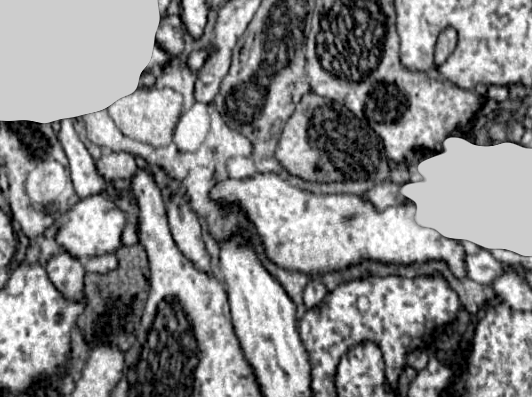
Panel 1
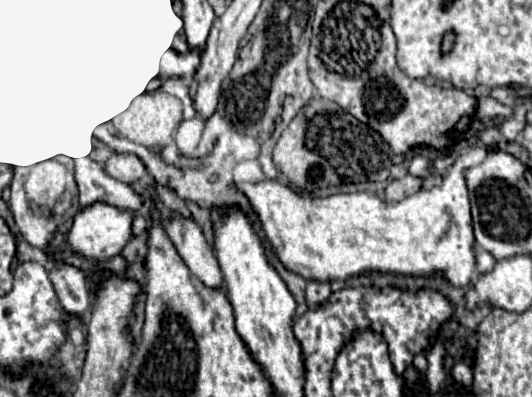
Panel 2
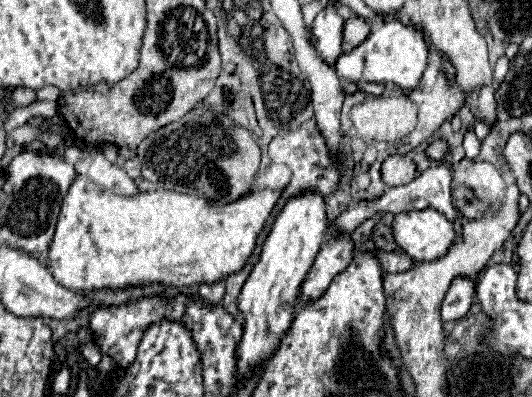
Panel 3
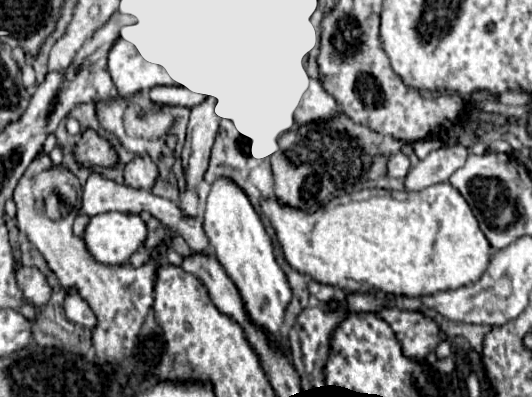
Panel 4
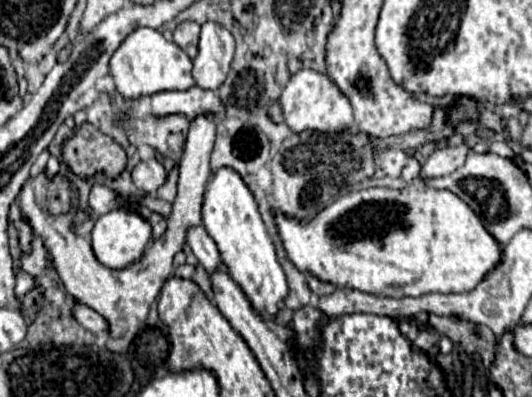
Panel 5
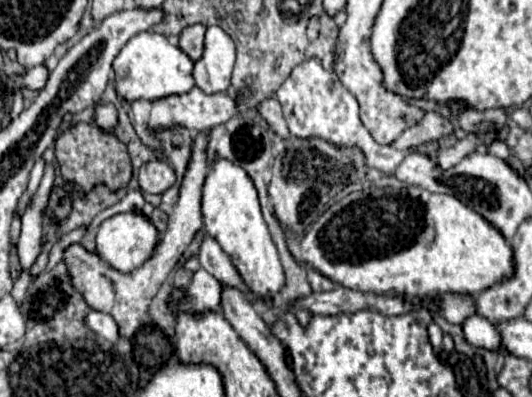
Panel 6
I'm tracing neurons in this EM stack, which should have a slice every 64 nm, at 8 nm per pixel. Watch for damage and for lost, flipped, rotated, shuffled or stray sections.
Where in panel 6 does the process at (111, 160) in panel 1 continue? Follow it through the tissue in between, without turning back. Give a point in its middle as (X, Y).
(156, 176)

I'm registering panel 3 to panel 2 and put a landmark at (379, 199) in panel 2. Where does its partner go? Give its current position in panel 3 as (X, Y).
(152, 199)

